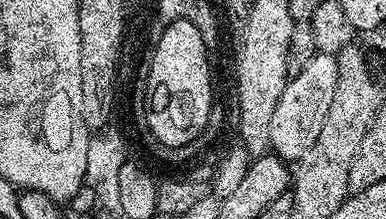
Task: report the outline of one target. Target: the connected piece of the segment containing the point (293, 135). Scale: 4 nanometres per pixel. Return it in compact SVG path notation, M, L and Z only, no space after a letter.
M316 52L315 57L288 80L285 91L281 91L281 99L277 99L277 107L273 107L269 123L270 148L275 156L288 163L298 163L307 154L309 147L317 141L317 135L321 135L325 119L329 119L329 103L333 103L336 87L337 63L330 53Z

